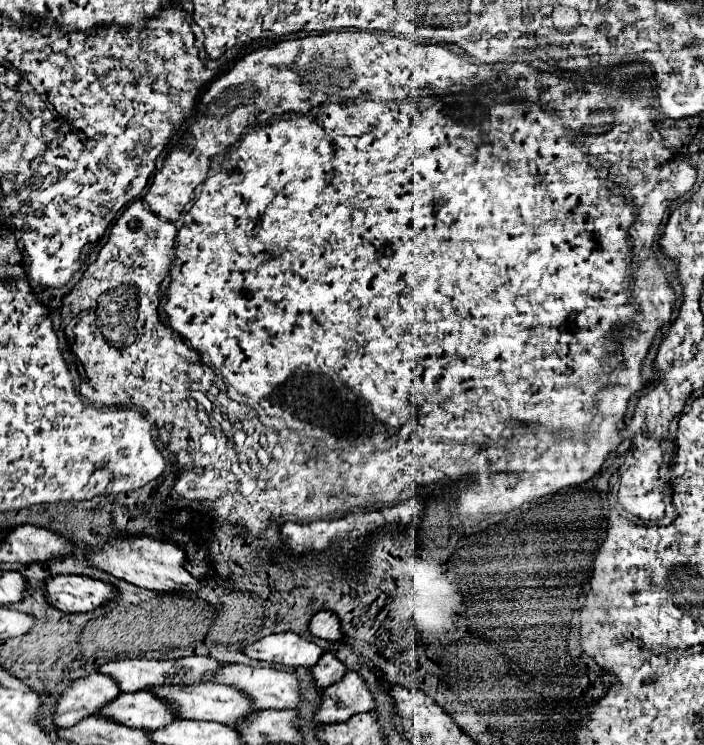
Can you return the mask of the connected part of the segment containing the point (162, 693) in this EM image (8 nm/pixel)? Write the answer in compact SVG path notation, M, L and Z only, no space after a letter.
M200 683L200 685L160 685L148 689L152 695L160 697L168 703L176 715L176 719L196 719L196 721L216 721L224 725L236 725L240 719L250 715L254 709L244 693L226 685L214 683Z

